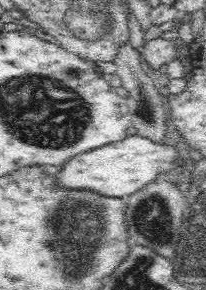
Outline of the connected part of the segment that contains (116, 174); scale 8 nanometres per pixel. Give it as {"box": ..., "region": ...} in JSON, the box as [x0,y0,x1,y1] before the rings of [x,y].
{"box":[59,134,180,198],"region":[[[137,134],[69,158],[59,172],[59,182],[72,189],[90,187],[91,190],[99,190],[99,194],[126,198],[145,184],[153,182],[159,174],[171,172],[180,158],[179,148],[173,148],[168,143],[153,142],[150,138]]]}

